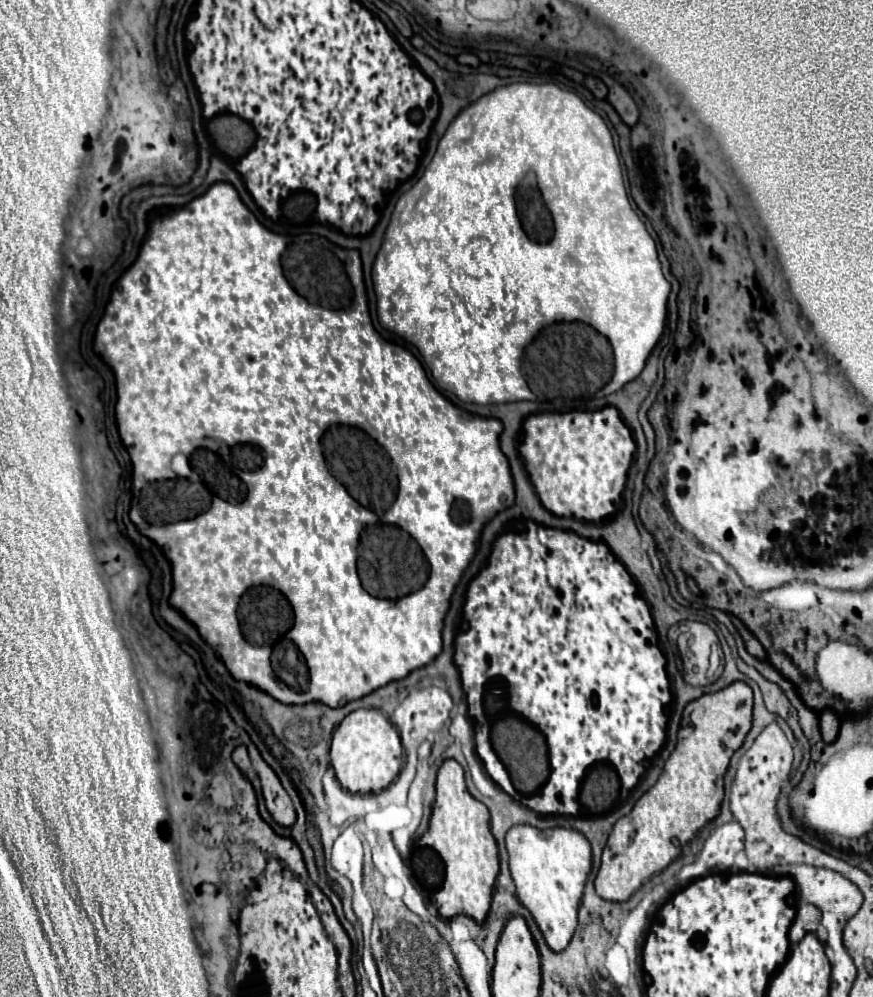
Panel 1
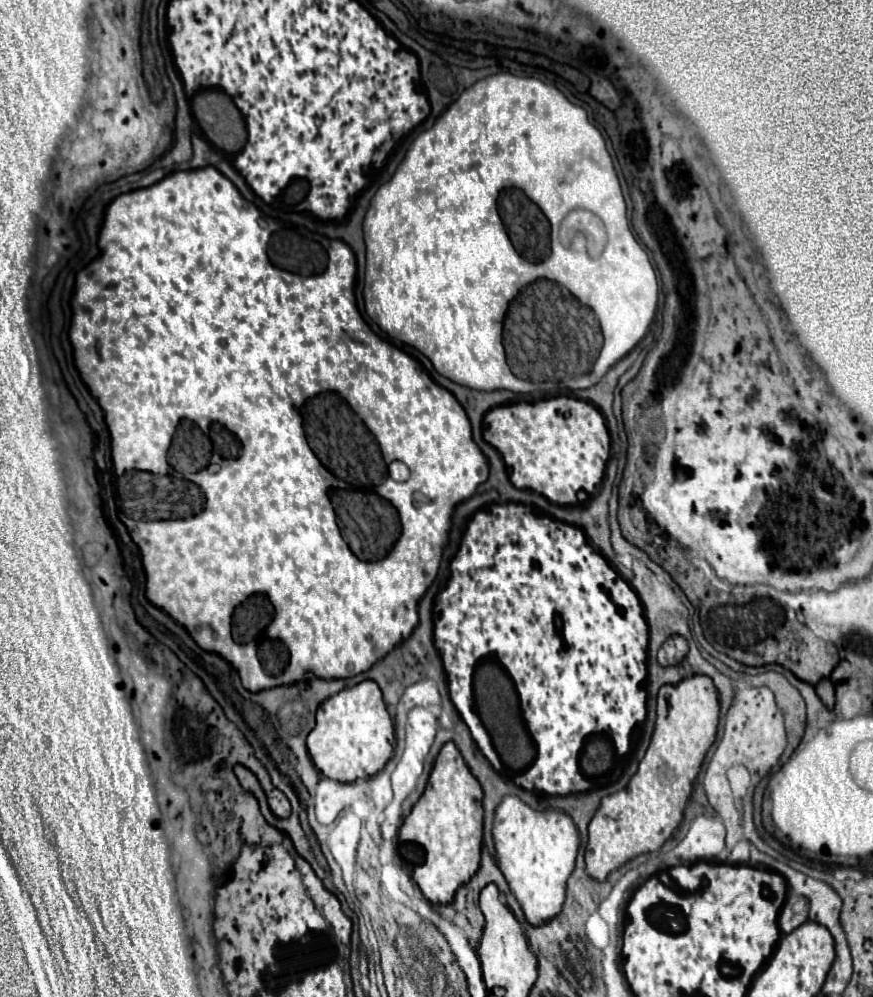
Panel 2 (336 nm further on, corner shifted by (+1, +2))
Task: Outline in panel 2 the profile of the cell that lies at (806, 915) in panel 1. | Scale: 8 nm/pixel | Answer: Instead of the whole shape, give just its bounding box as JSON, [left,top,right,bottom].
[779,891,809,933]

